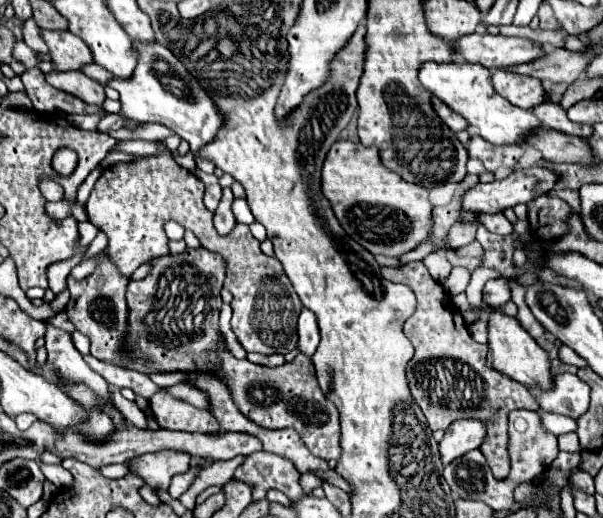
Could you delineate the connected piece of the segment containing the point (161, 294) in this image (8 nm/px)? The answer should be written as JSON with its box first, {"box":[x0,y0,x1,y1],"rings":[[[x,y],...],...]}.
{"box":[126,247,338,461],"rings":[[[202,247],[186,249],[182,255],[164,255],[152,261],[152,273],[140,281],[130,281],[126,289],[126,301],[130,309],[128,337],[136,337],[132,349],[146,357],[150,361],[150,367],[156,371],[212,371],[226,383],[234,405],[250,421],[268,429],[292,427],[316,457],[322,457],[326,461],[338,459],[338,411],[320,393],[316,377],[312,375],[312,361],[308,357],[298,353],[290,363],[284,363],[280,367],[264,367],[250,363],[248,359],[236,359],[228,349],[224,349],[224,335],[218,327],[224,273],[226,269],[222,257]]]}

